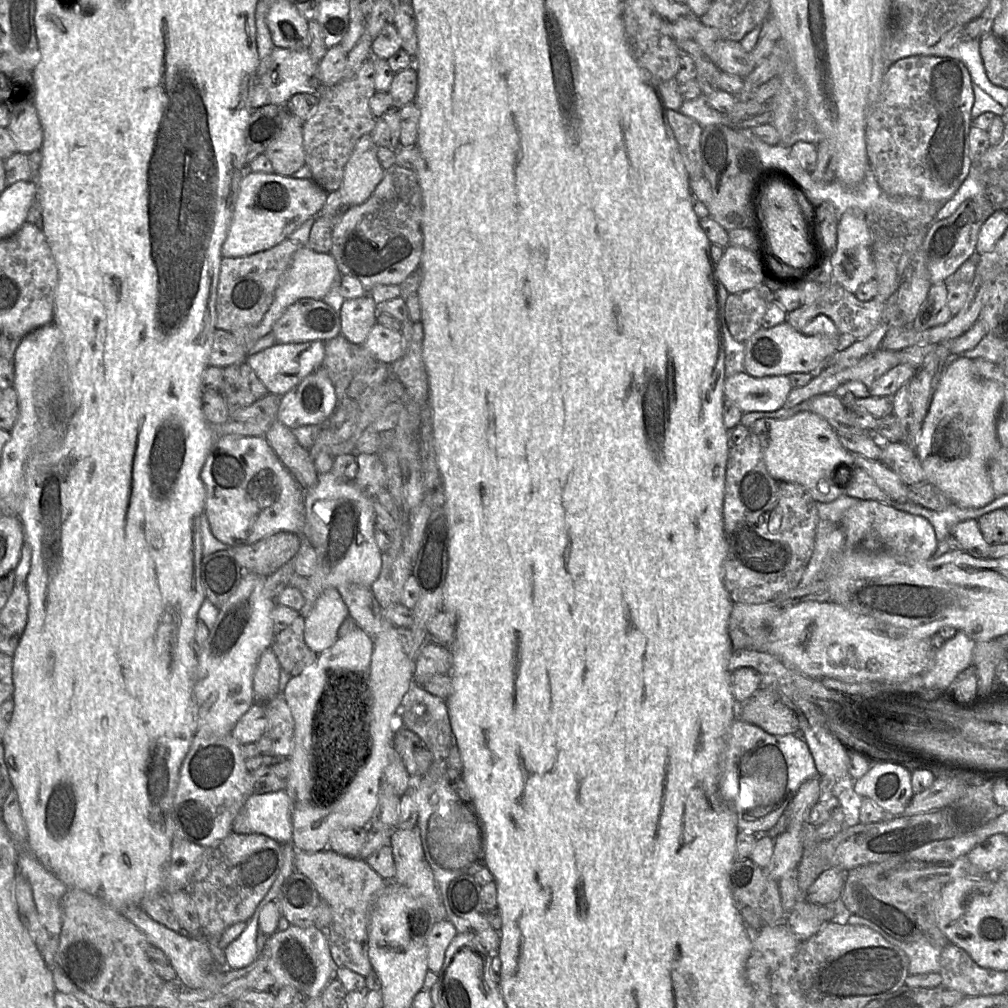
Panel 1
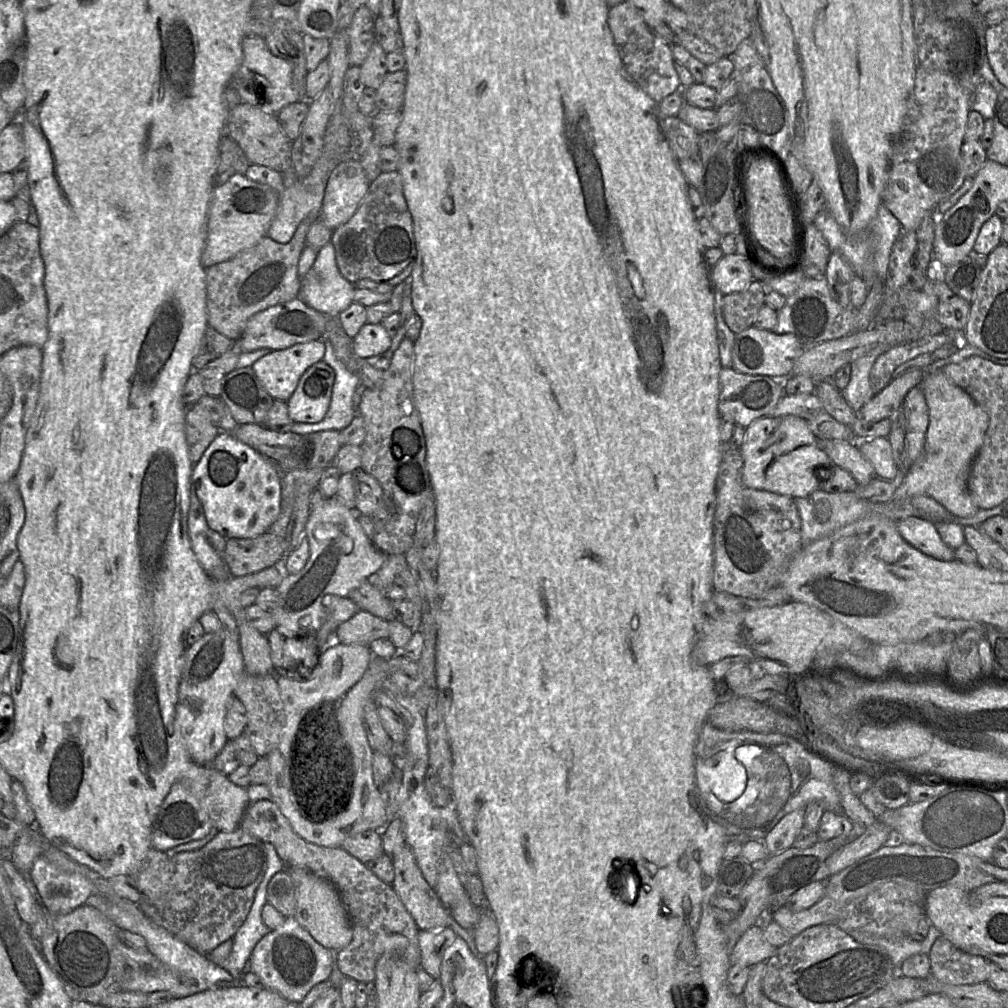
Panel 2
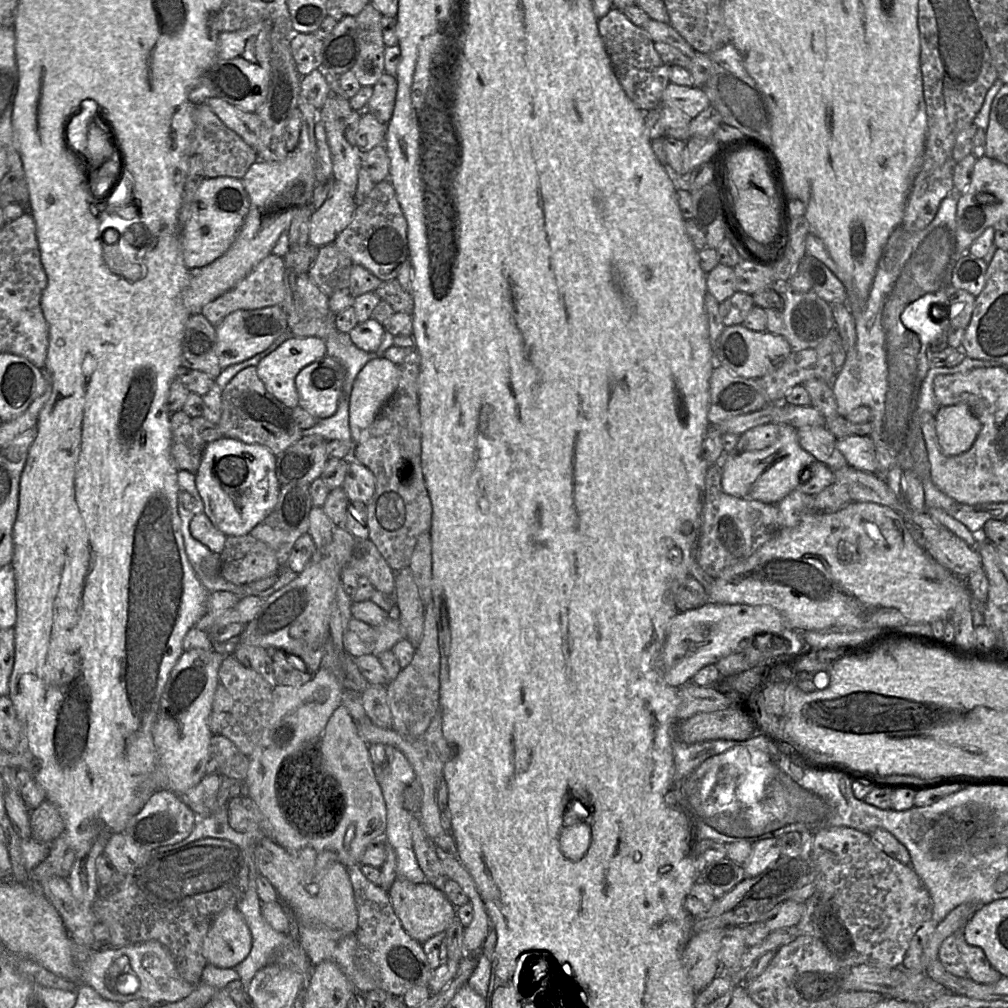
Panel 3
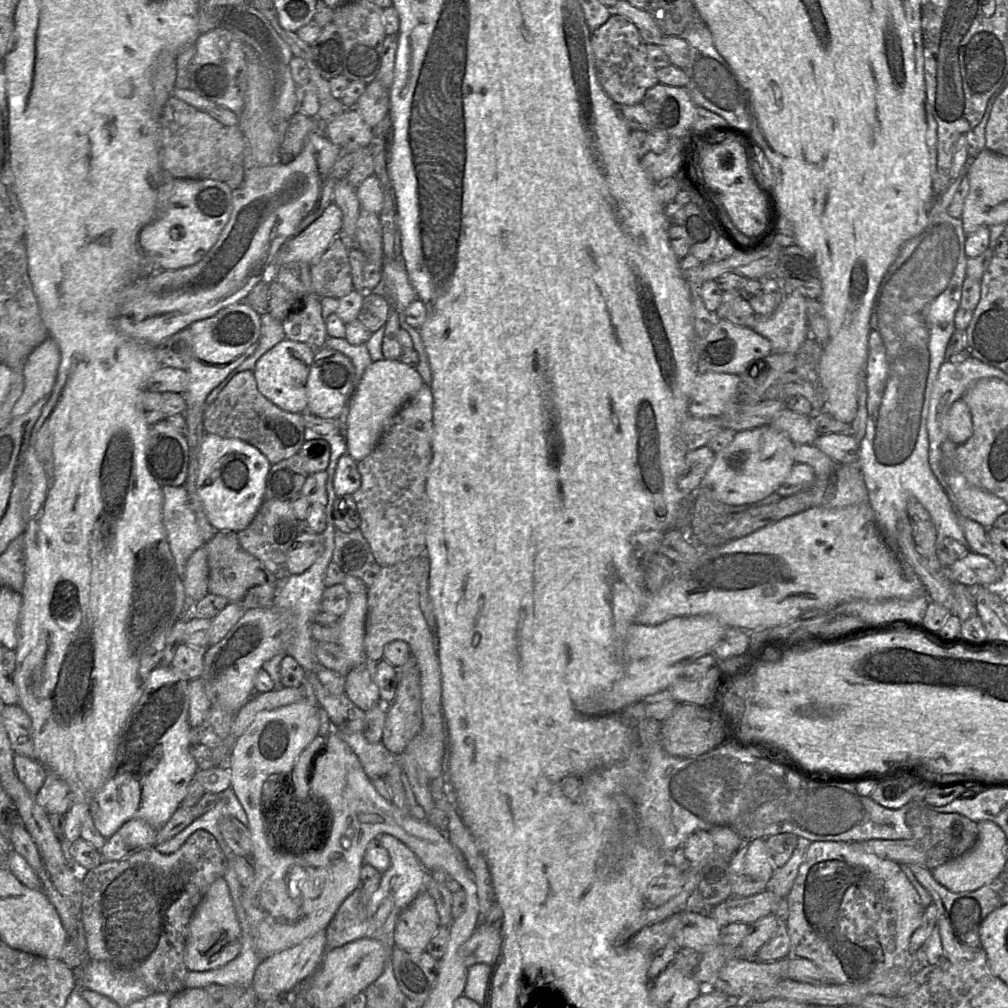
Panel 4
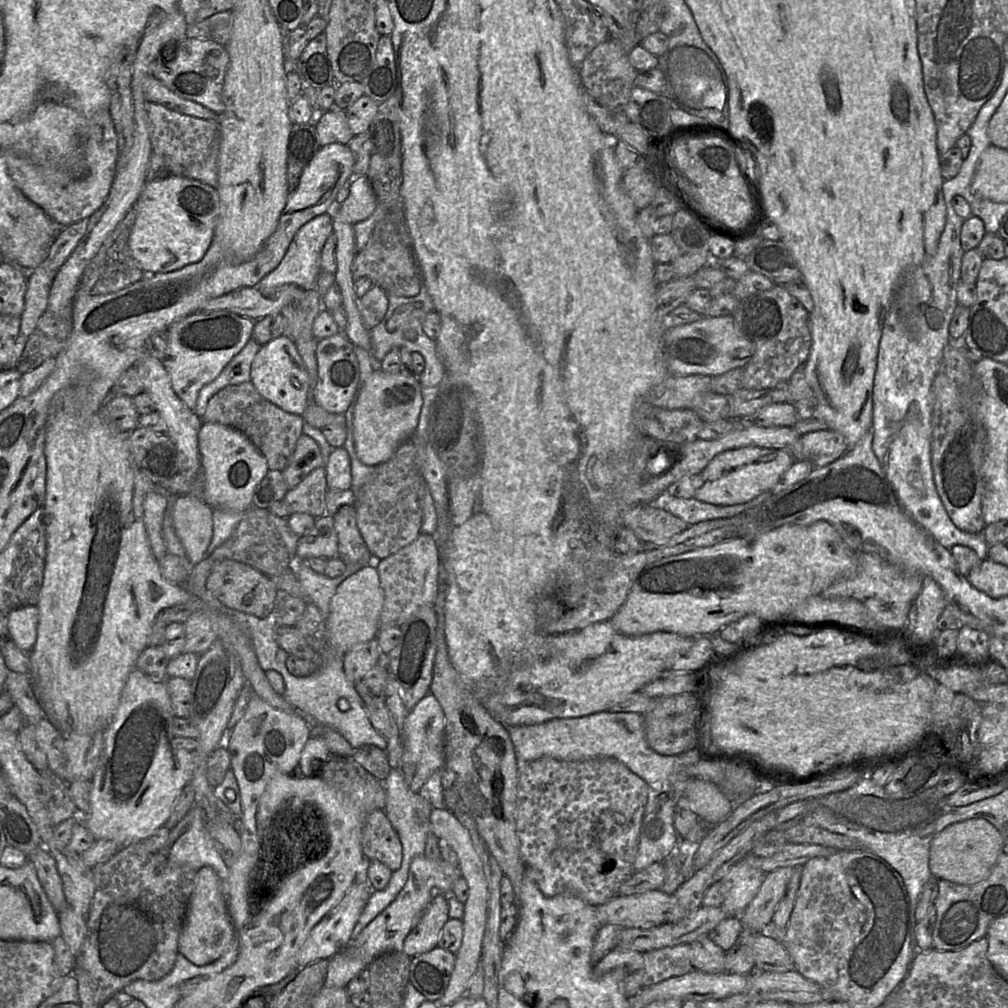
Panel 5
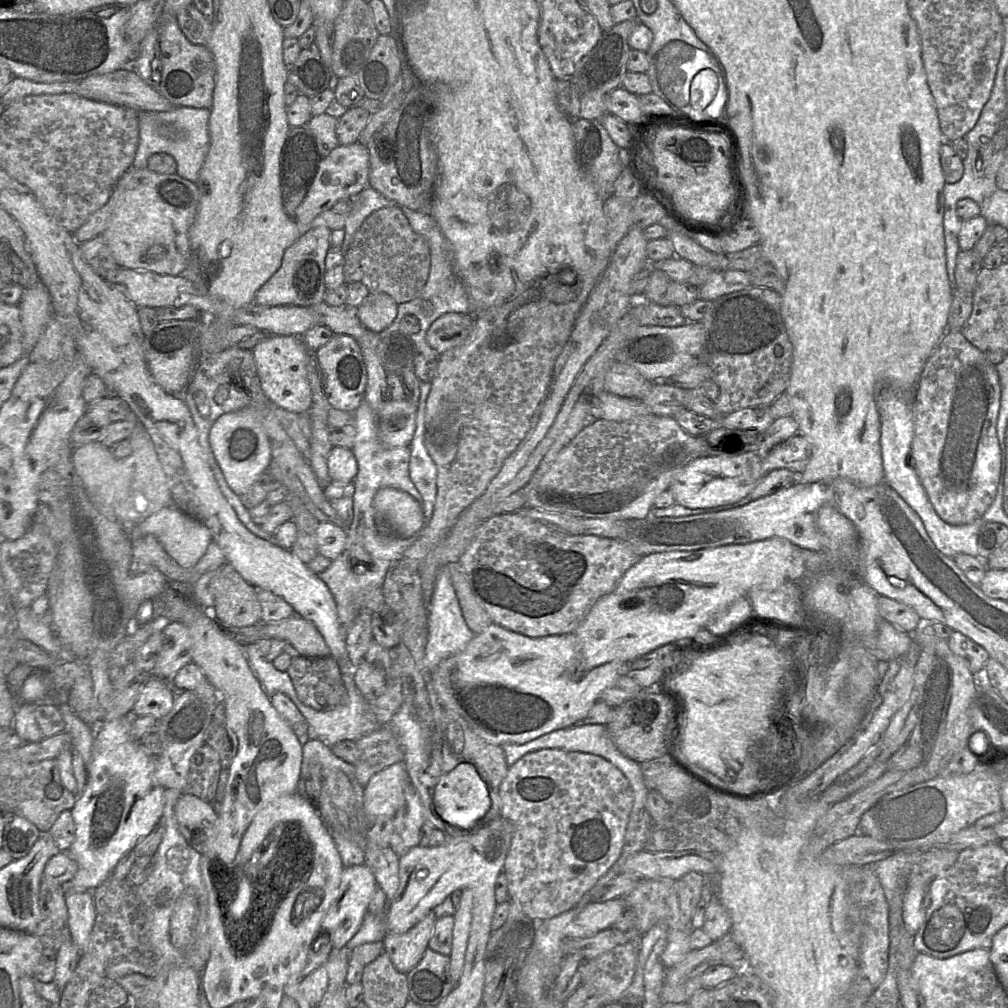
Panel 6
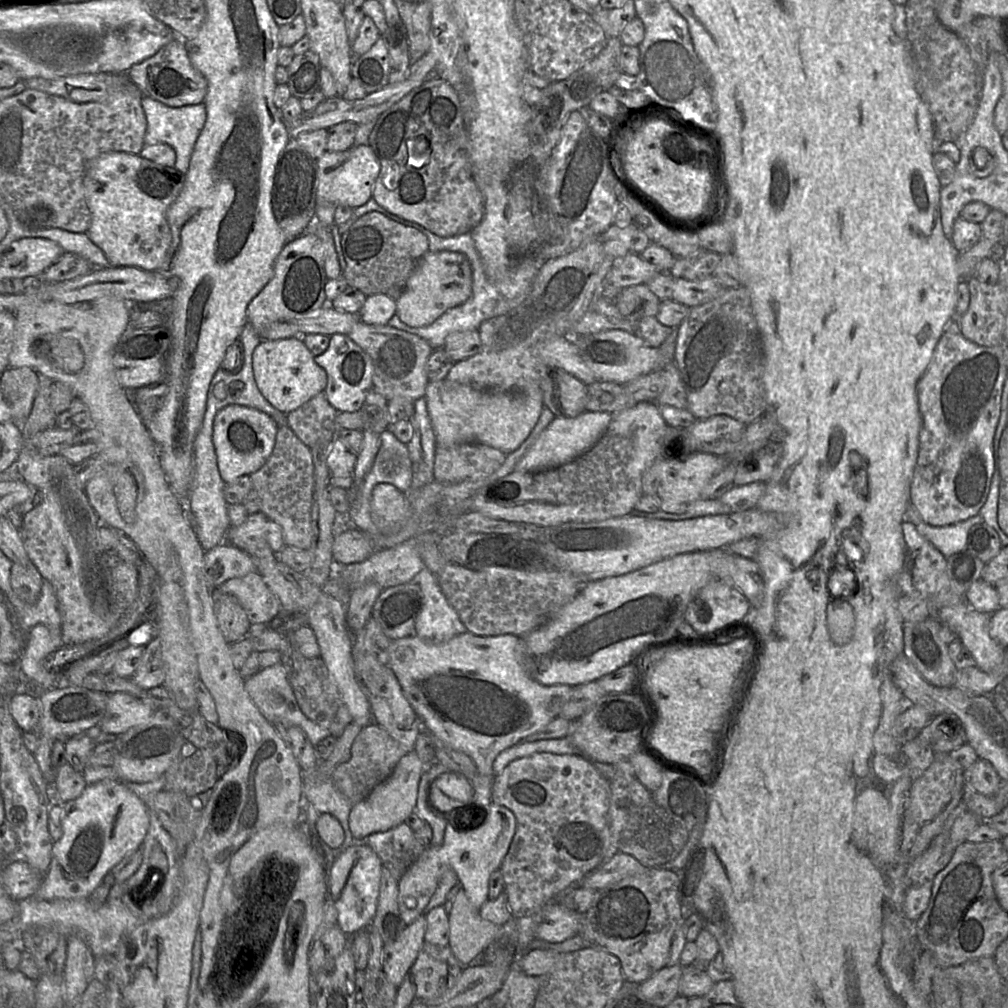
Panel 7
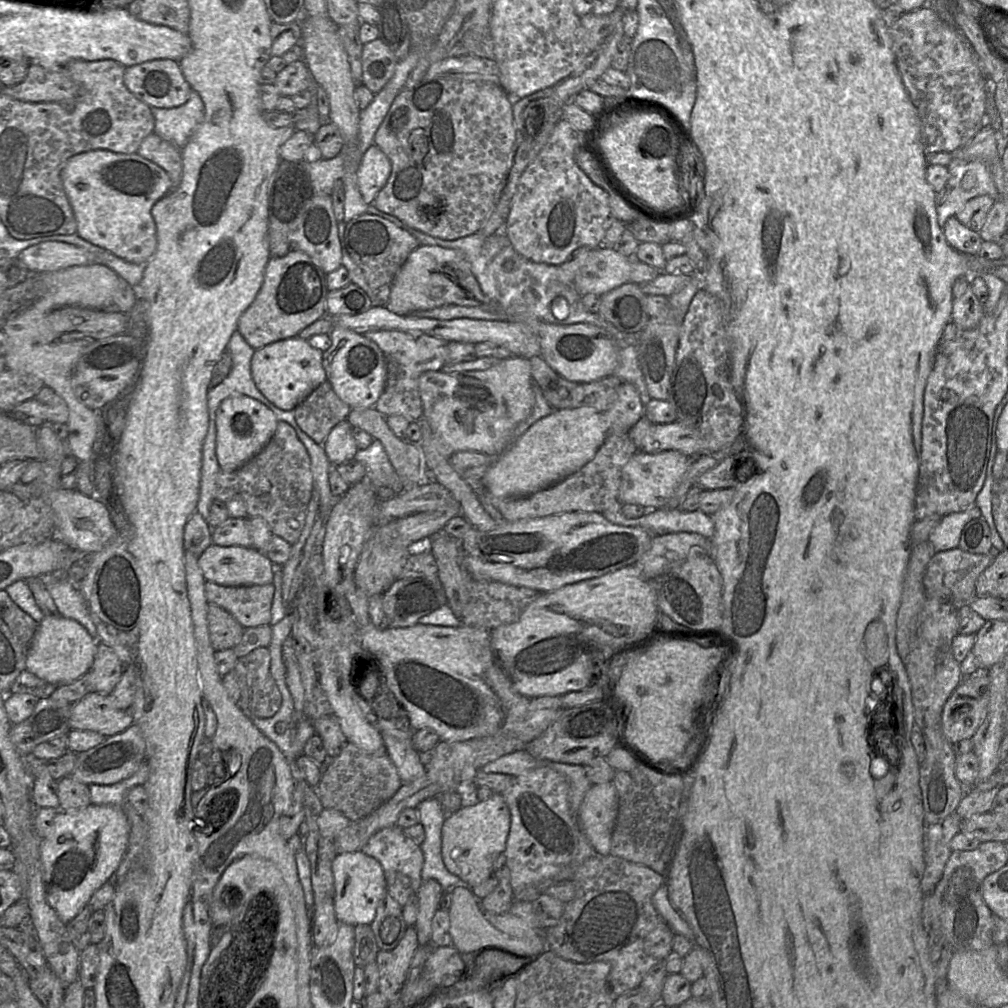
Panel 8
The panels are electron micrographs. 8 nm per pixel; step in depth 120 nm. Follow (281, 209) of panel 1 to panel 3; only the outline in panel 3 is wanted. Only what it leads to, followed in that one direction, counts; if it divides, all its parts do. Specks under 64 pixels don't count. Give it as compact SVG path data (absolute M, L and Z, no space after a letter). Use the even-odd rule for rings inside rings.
M204 178L180 211L179 240L186 267L201 268L221 257L233 244L249 208L249 196L241 179Z

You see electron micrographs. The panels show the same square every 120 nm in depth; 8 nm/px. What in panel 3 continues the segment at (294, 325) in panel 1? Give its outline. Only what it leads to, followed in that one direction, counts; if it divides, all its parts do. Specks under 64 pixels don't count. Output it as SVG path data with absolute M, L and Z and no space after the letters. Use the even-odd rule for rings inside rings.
M281 305L255 310L236 310L227 315L216 331L216 353L222 369L265 351L280 335L289 331L287 315Z

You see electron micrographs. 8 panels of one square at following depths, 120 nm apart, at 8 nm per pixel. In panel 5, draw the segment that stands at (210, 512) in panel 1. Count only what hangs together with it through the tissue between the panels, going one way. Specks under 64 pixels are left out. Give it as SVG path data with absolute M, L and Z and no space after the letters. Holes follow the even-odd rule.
M204 423L198 433L203 488L199 497L213 509L245 512L253 506L256 487L269 471L267 459L241 431L218 423Z

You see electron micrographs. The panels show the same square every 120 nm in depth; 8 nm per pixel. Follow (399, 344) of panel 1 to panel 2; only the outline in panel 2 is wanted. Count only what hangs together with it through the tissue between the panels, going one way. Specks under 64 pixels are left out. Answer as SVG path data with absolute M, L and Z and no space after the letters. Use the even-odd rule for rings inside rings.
M366 323L352 339L352 349L356 356L367 359L386 352L391 343L392 339L381 323Z

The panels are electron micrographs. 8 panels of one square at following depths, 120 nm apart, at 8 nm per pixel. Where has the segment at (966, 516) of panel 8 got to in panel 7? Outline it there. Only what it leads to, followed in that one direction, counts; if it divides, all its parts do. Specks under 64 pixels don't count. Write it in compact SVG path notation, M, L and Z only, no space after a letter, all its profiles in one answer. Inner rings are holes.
M909 506L906 519L910 520L931 544L945 557L967 550L968 533L972 526L983 520L980 513L954 524L933 526L925 523L918 512Z

